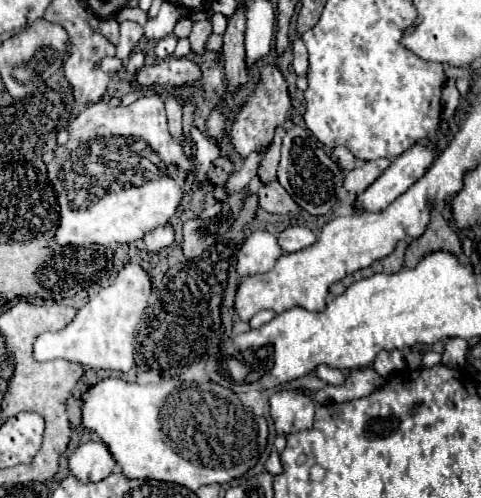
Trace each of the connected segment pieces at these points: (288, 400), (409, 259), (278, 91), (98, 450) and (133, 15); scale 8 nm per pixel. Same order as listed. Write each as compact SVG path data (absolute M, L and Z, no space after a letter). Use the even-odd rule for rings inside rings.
M279 391L271 397L271 417L279 433L297 433L313 427L315 403L311 397L291 391Z
M437 209L431 211L431 221L429 221L427 231L407 247L405 267L409 267L409 269L417 267L417 263L425 255L435 253L435 251L449 251L457 259L461 257L461 241Z
M263 65L261 69L261 85L253 91L251 99L245 103L245 107L239 111L237 121L231 125L229 131L229 143L235 147L235 151L241 157L247 157L251 151L255 149L263 149L265 145L271 143L273 139L273 131L277 125L283 125L285 129L291 127L291 117L293 117L293 105L289 101L289 93L287 93L287 81L283 77L283 73L273 67L273 65Z
M87 441L69 457L69 469L81 481L103 481L115 469L115 459L103 441Z
M123 9L123 11L119 11L119 15L117 15L117 21L125 21L125 19L131 19L131 21L137 21L137 23L145 23L147 21L147 13L145 11L141 11L141 9Z

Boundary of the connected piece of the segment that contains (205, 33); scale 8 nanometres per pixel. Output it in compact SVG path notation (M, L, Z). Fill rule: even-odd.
M211 19L195 21L193 31L191 31L191 35L189 35L189 41L191 41L191 49L193 49L193 53L205 53L205 49L207 49L207 41L209 41L211 33L213 33Z

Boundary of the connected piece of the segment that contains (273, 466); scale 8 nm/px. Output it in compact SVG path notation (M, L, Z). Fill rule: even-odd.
M273 451L273 453L271 453L271 457L267 459L267 463L265 463L265 471L267 471L269 475L273 475L273 477L277 477L277 475L281 475L281 473L283 473L283 467L281 467L279 453L277 453L277 451Z

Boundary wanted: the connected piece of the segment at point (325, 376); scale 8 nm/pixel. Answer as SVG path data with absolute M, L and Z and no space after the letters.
M319 367L319 371L315 371L315 375L319 379L323 379L329 385L341 385L347 381L347 373L339 371L339 369L329 369L329 367Z

